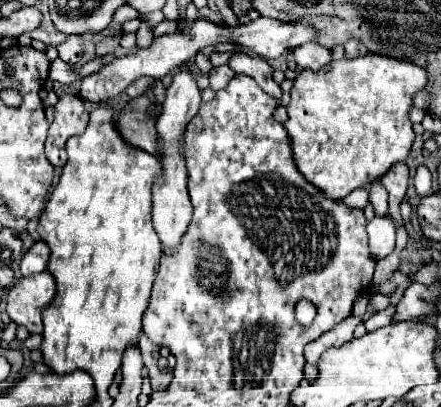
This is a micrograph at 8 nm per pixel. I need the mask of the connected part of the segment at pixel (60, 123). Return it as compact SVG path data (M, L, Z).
M60 95L54 107L54 121L46 137L46 159L54 167L64 167L68 137L84 133L86 127L88 113L82 99L76 95Z

